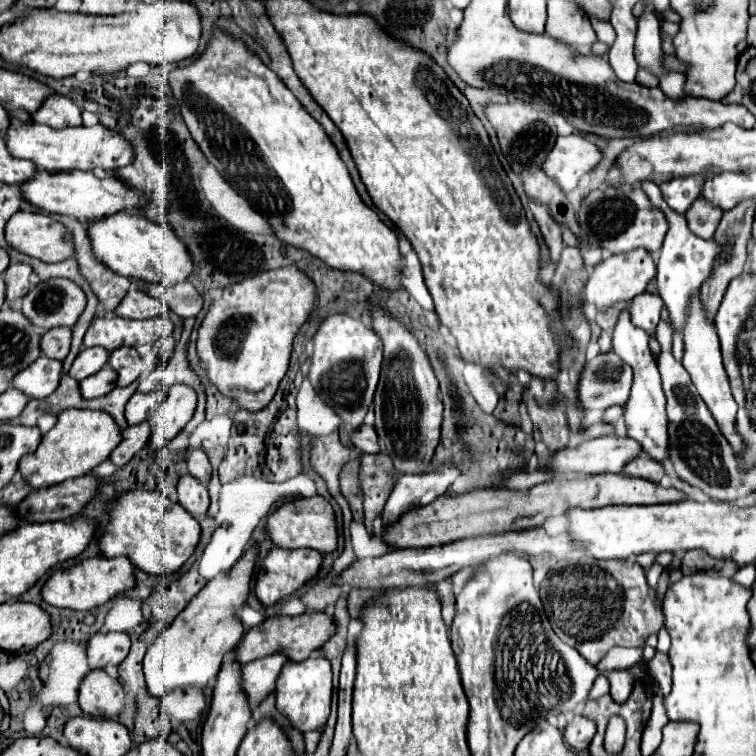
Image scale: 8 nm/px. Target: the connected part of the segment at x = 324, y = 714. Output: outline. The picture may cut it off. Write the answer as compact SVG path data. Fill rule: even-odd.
M308 658L302 662L288 662L280 672L276 682L276 706L288 716L292 726L300 732L320 730L324 728L330 716L330 700L332 700L332 668L328 658Z

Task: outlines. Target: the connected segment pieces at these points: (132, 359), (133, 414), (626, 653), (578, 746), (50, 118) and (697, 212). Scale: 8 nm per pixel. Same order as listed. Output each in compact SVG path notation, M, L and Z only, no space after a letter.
M128 346L110 352L108 364L118 372L118 386L132 384L144 370L144 362L140 354L136 352L136 348L128 348Z
M152 390L152 392L136 392L126 406L126 420L130 426L150 420L150 412L156 412L158 406L164 402L166 390Z
M612 648L608 650L606 658L598 662L598 670L618 670L618 668L630 668L642 658L642 648Z
M574 716L574 720L566 726L564 730L564 738L566 742L574 748L574 750L588 750L592 738L594 738L596 726L592 724L592 720L584 718L584 716Z
M54 94L40 106L38 112L32 114L32 120L56 130L66 126L82 126L82 110L74 100Z
M698 198L684 216L688 220L688 228L692 230L692 234L696 234L704 240L710 240L718 228L722 210L714 208L710 202L704 202L702 198Z

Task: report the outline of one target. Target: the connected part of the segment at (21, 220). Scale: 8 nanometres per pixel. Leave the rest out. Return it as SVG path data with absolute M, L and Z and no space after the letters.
M16 212L6 226L8 244L32 258L54 264L74 254L72 240L66 240L66 226L42 212Z

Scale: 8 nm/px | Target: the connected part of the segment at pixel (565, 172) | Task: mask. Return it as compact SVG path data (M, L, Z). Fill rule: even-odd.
M560 114L554 117L558 140L542 164L542 170L556 178L564 192L572 192L578 180L602 160L602 152L594 142L578 135L578 129Z

